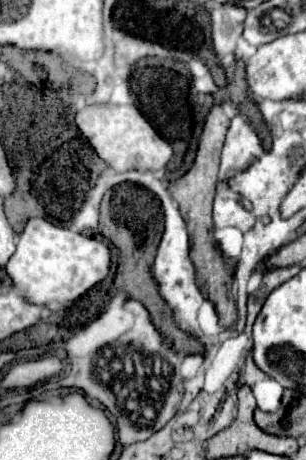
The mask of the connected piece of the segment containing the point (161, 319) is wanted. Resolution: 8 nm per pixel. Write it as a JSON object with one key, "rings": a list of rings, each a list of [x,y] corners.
{"rings":[[[137,183],[117,185],[117,187],[109,189],[101,201],[99,229],[105,237],[113,239],[113,243],[119,247],[119,267],[117,267],[117,275],[115,275],[115,287],[125,289],[133,299],[141,301],[147,307],[147,311],[151,313],[159,331],[169,341],[173,341],[177,351],[183,351],[187,355],[189,353],[203,353],[203,345],[195,337],[183,333],[177,327],[177,323],[173,321],[171,309],[161,299],[159,285],[151,273],[151,265],[153,265],[155,255],[157,255],[157,245],[161,243],[161,235],[165,229],[163,221],[165,219],[163,219],[163,209],[161,209],[159,199],[149,189],[145,189]]]}

